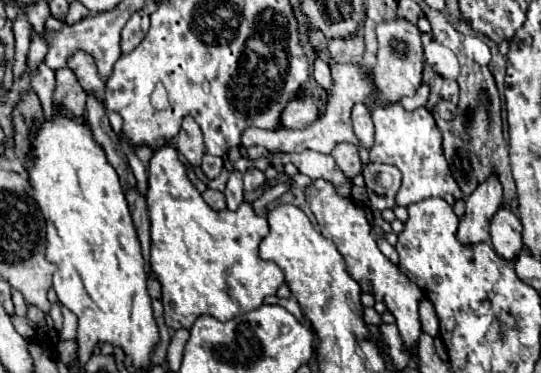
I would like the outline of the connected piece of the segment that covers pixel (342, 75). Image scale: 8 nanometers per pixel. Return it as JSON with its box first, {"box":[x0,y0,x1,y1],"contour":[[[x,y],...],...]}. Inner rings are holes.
{"box":[242,62,374,164],"contour":[[[334,62],[330,64],[332,70],[332,90],[328,94],[328,104],[326,104],[326,112],[308,128],[308,130],[260,130],[260,128],[246,128],[242,134],[242,148],[250,148],[250,146],[266,146],[270,152],[304,152],[304,150],[316,150],[316,152],[324,152],[330,154],[332,148],[338,142],[350,142],[356,144],[362,156],[364,164],[370,164],[370,156],[368,152],[360,146],[358,138],[354,136],[352,130],[352,118],[350,118],[350,110],[356,102],[364,102],[372,92],[374,86],[370,82],[372,72],[364,66],[364,64],[340,64]]]}

